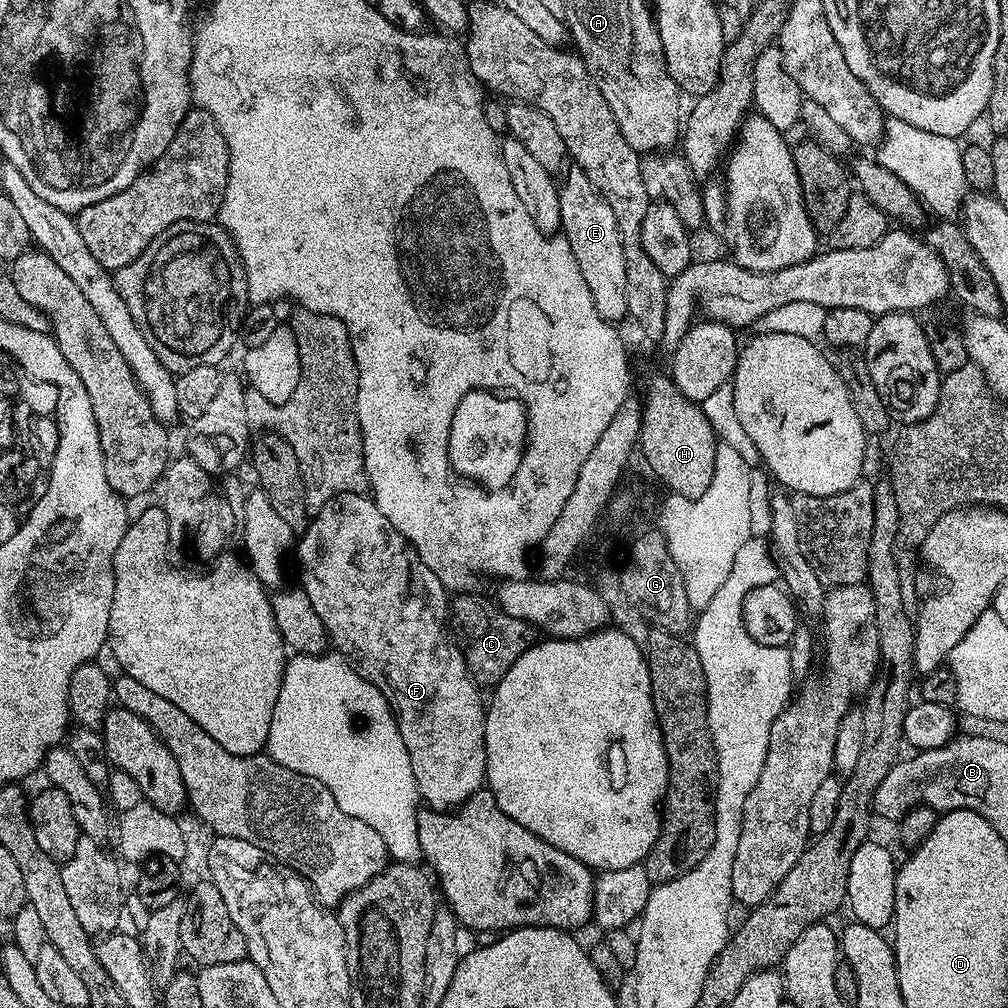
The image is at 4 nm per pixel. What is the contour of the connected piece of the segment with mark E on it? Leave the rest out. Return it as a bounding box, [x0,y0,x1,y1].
[559,166,628,322]

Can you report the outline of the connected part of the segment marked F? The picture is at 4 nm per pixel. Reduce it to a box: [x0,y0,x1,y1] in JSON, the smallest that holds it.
[294,492,486,812]

